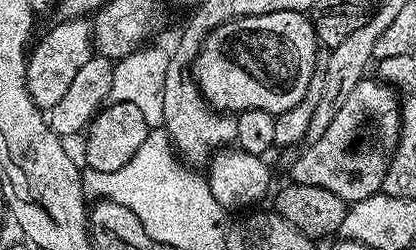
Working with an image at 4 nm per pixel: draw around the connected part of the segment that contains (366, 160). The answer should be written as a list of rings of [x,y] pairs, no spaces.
[[[365,77],[344,98],[334,121],[318,141],[308,143],[292,163],[291,182],[330,189],[351,205],[381,194],[392,154],[400,143],[400,105],[397,92],[376,77]]]

